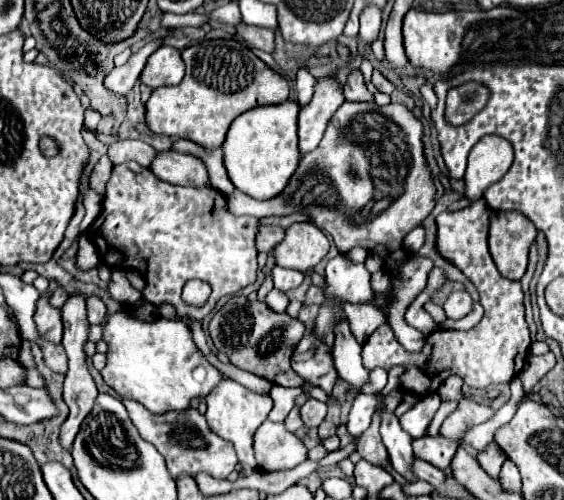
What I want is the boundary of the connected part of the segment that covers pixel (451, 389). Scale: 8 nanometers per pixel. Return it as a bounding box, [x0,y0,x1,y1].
[437,376,463,400]

